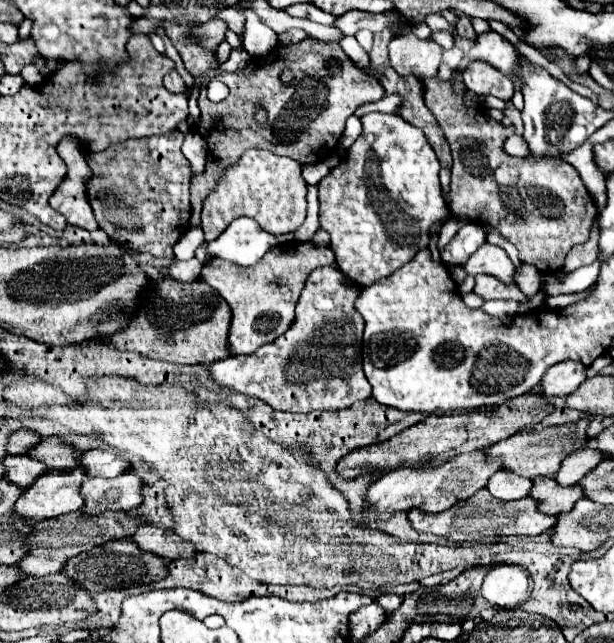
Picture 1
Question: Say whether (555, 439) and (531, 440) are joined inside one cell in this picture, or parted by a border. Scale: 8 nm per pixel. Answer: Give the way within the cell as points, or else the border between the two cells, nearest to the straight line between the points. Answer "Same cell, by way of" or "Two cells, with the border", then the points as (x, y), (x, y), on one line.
Same cell, by way of (543, 436)

